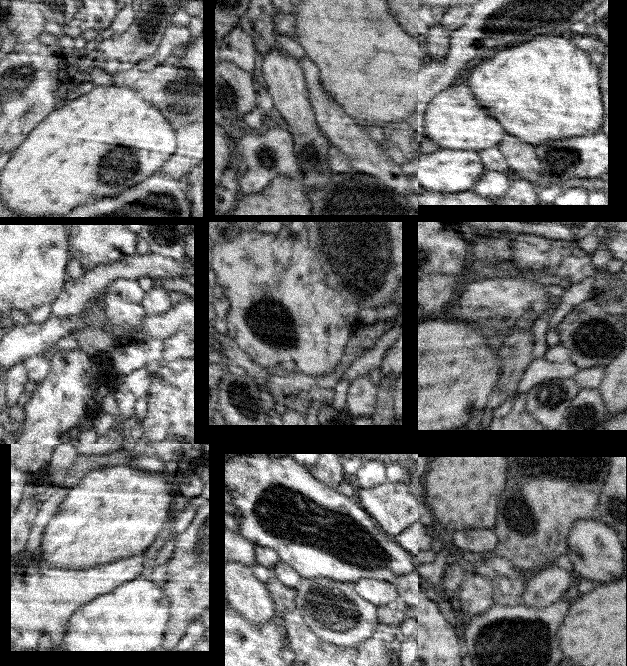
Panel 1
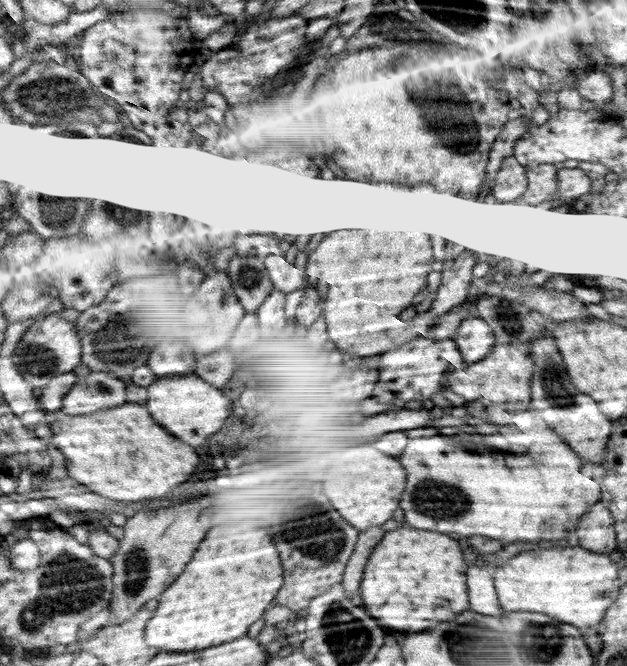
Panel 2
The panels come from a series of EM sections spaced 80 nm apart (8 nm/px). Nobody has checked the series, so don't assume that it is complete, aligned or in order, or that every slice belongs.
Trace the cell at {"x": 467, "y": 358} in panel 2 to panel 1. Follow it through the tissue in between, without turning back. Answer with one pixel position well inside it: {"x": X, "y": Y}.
{"x": 595, "y": 550}

